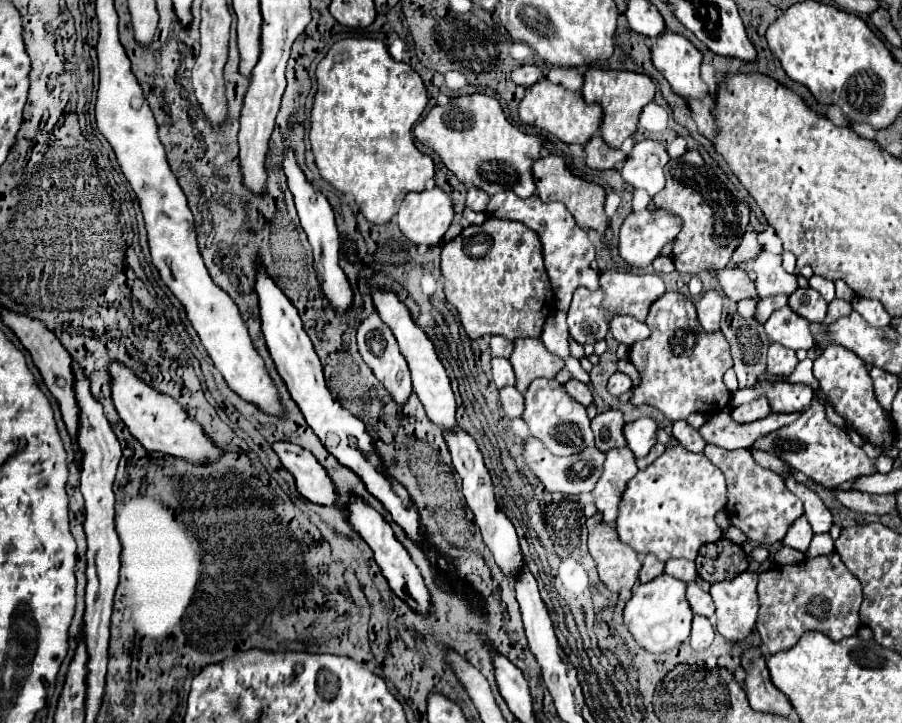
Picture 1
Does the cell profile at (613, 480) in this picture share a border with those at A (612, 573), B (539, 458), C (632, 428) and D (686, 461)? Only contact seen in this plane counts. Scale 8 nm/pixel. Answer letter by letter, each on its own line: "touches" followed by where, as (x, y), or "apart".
A: touches (603, 519)
B: touches (600, 474)
C: touches (631, 452)
D: touches (621, 495)

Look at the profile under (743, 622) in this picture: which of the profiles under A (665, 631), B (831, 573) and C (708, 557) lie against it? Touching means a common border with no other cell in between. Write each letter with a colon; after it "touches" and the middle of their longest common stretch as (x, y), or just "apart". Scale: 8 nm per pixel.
A: apart
B: touches (757, 601)
C: touches (729, 579)

